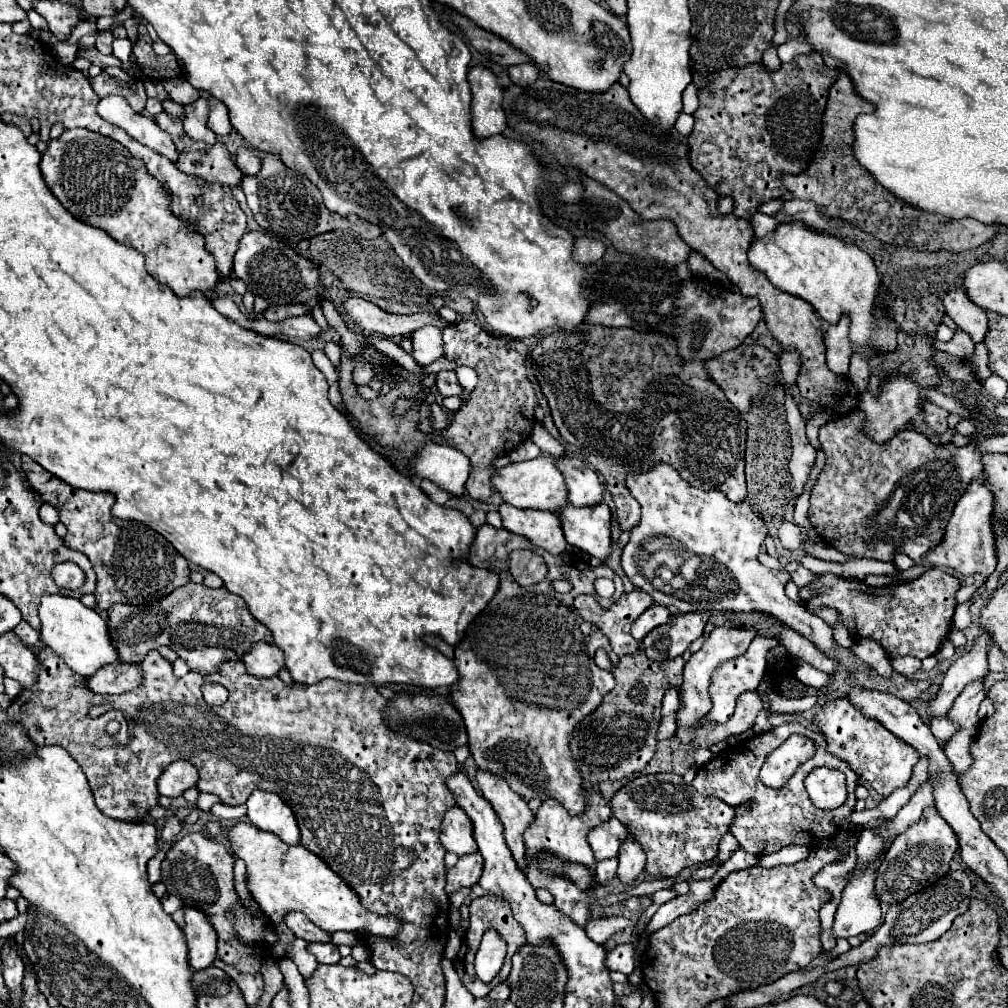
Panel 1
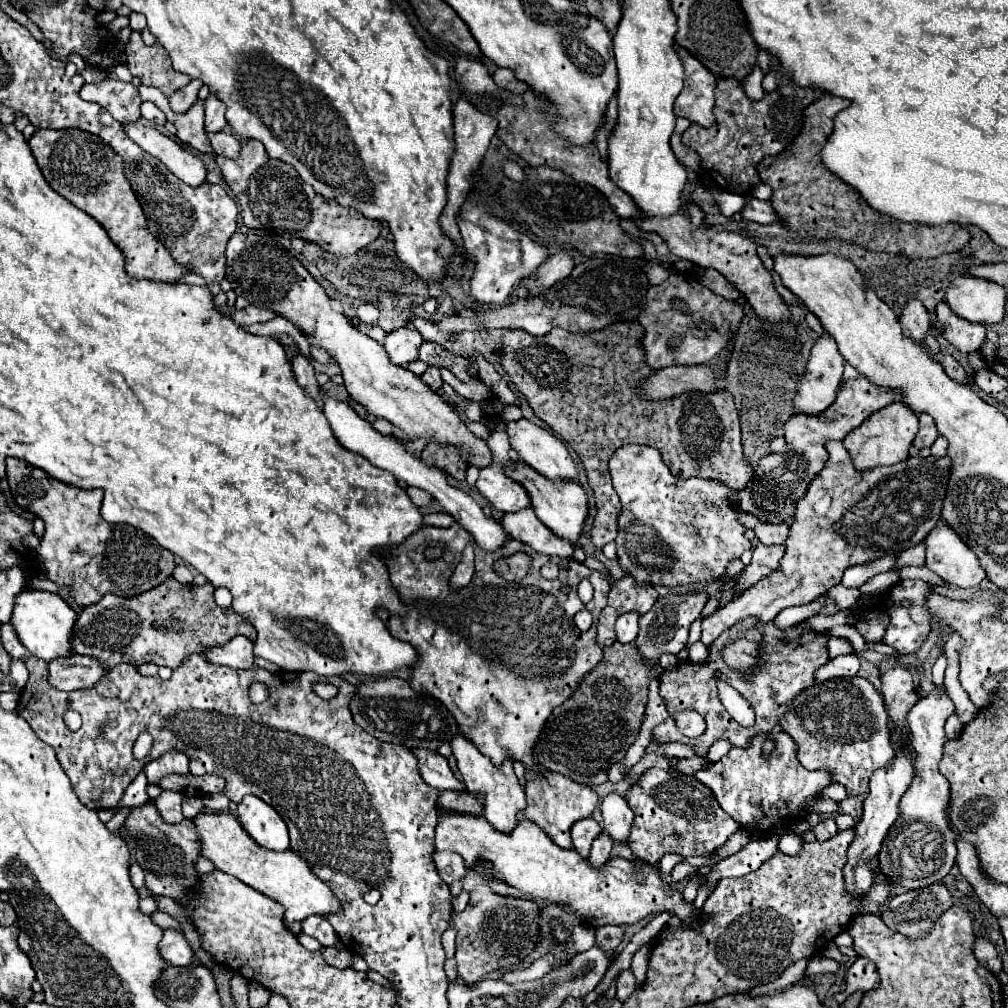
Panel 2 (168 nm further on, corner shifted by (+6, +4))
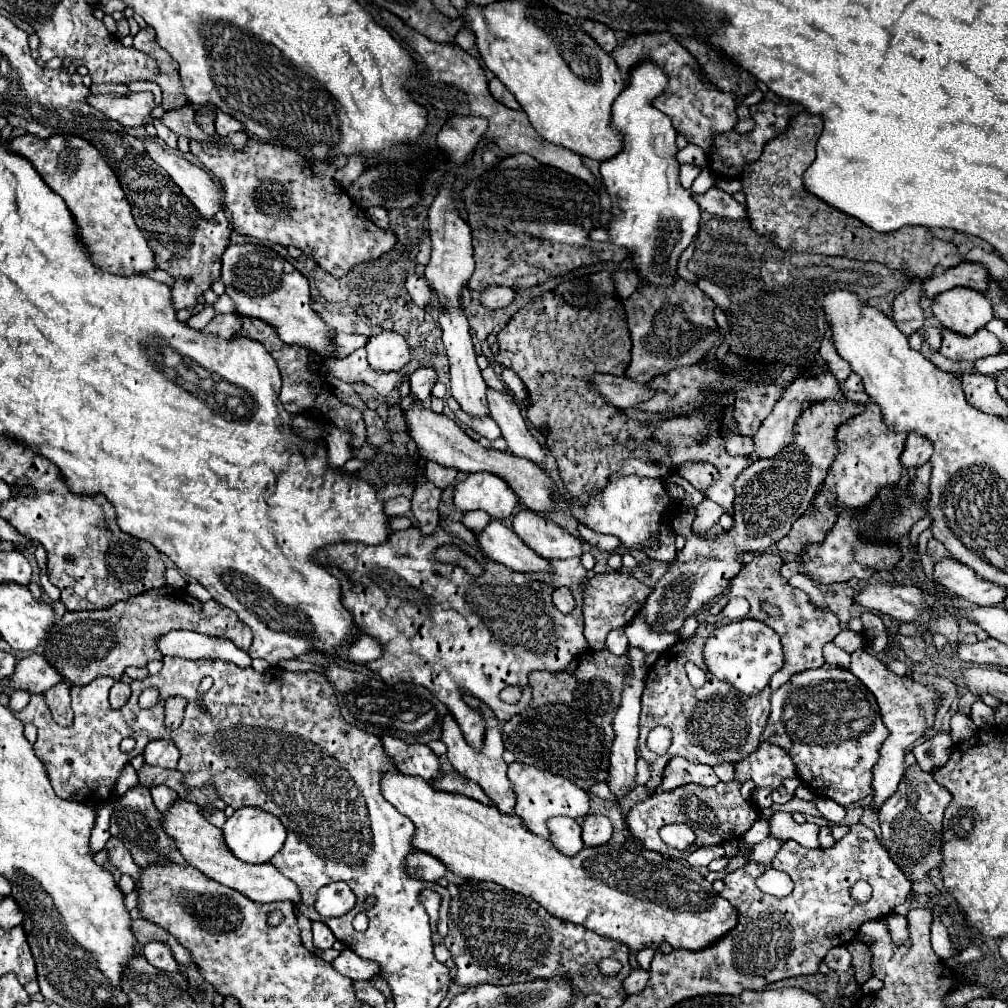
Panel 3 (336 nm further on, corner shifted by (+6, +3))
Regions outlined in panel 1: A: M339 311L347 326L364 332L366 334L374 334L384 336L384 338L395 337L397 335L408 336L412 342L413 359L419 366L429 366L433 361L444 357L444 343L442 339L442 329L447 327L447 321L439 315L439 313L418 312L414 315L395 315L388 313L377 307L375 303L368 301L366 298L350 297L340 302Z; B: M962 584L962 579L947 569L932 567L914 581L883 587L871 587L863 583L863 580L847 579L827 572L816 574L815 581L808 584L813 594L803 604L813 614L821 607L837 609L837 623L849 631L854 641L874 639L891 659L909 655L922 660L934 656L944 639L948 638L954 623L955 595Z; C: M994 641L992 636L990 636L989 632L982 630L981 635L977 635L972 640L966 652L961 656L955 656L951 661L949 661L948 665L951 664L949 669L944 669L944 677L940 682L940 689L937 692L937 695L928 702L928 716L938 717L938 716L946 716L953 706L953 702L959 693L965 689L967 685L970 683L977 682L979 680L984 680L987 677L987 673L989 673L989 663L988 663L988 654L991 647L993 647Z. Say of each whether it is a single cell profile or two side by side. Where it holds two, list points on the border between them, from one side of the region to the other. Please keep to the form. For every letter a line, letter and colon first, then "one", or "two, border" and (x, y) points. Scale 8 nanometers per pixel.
A: two, border (441, 330), (432, 324), (426, 324), (421, 328), (417, 328), (408, 336)
B: one
C: one

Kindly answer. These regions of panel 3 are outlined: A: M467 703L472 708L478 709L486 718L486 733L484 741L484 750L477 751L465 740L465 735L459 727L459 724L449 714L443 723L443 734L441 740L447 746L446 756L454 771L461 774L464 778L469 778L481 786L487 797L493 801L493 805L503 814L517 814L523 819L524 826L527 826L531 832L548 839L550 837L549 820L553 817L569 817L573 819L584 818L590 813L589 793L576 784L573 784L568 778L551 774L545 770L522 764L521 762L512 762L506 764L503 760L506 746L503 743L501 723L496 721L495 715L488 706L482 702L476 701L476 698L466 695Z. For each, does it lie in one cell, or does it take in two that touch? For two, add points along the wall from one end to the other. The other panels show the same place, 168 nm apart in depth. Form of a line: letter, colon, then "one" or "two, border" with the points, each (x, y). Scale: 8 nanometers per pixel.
A: two, border (508, 765), (506, 776), (516, 797), (513, 808), (514, 812)

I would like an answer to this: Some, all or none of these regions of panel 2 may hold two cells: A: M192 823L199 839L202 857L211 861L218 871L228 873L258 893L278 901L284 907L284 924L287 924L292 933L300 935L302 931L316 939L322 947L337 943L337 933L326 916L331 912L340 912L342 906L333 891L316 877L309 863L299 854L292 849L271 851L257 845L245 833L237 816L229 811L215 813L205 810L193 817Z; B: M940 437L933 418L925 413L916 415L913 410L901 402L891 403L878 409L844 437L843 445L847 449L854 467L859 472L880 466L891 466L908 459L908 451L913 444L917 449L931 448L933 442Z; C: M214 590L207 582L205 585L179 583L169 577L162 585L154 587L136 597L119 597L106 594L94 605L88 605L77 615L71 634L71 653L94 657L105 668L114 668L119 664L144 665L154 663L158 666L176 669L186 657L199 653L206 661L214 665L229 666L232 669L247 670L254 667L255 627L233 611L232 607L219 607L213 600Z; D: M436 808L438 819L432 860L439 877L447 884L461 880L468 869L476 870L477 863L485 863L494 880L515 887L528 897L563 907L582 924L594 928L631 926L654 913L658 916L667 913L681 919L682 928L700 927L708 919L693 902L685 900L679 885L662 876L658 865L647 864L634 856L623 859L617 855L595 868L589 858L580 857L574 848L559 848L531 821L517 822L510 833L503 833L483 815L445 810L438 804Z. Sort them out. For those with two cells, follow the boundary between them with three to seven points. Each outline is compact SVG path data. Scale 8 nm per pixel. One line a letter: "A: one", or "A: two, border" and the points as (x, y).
A: two, border (325, 916), (310, 914), (301, 922), (301, 930)
B: two, border (918, 415), (917, 429), (912, 443)
C: two, border (253, 642), (243, 634), (236, 634), (221, 644), (207, 646), (200, 654)
D: two, border (435, 850), (452, 850), (462, 859), (467, 869)

